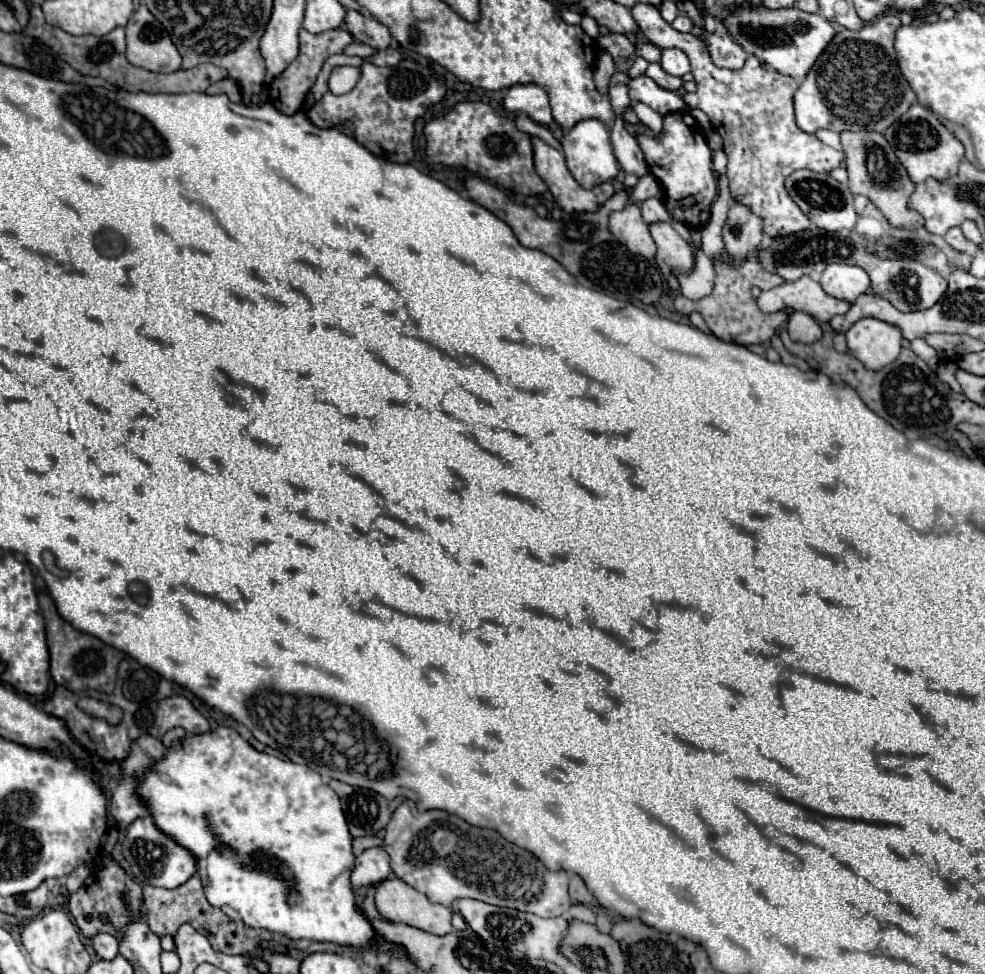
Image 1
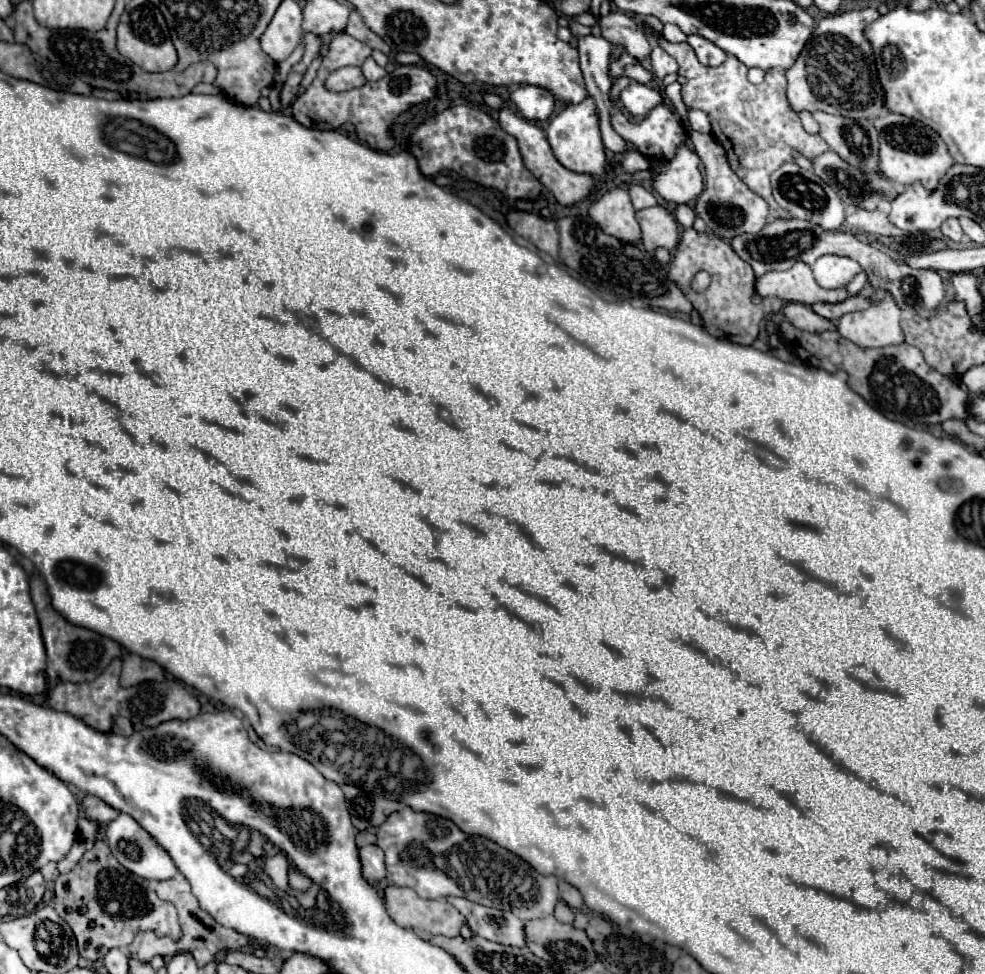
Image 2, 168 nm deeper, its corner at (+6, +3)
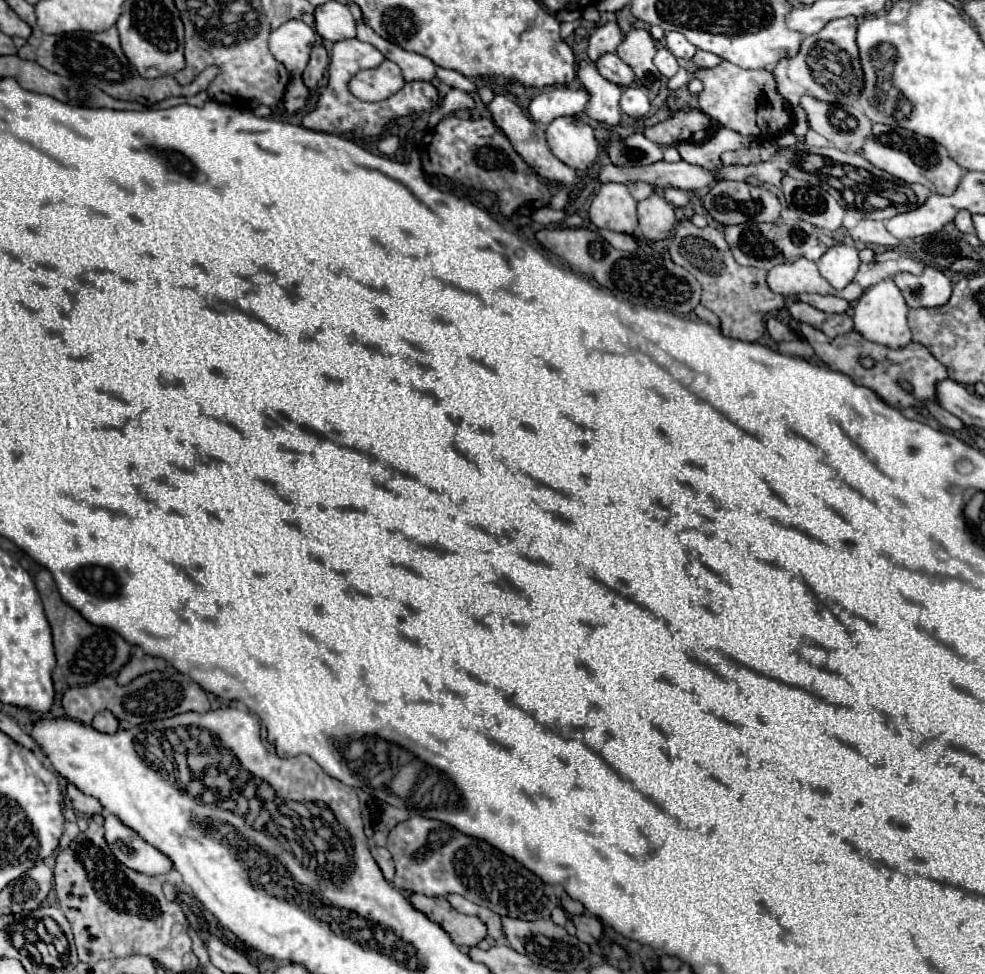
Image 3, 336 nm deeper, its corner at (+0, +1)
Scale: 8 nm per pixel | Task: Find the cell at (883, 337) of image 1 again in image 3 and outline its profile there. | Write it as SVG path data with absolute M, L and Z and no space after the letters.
M883 280L875 286L871 286L855 304L853 308L853 330L859 332L865 340L883 344L887 348L903 348L911 342L911 330L907 324L907 304L901 296L901 290L895 286L893 280Z

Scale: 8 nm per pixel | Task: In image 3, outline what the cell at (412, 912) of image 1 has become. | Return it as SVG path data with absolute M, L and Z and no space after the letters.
M411 894L409 902L413 904L415 910L423 912L431 922L439 924L453 940L453 944L461 946L477 946L479 940L487 936L487 928L483 922L475 916L467 916L457 912L447 898L427 898L423 894Z

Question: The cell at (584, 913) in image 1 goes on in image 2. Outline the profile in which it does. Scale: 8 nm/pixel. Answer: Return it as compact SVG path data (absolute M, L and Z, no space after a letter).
M557 902L553 916L555 916L557 920L561 920L561 922L573 922L573 916L575 916L575 914L573 914L573 910L571 910L565 902Z

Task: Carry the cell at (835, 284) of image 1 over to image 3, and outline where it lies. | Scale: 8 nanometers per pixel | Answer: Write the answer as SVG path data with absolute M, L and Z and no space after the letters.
M851 244L833 246L817 262L819 272L835 290L843 290L855 278L859 266L861 266L861 260L859 260L857 248Z

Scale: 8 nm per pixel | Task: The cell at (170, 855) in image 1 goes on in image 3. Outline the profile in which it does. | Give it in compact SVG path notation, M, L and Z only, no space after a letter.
M105 814L105 840L115 858L135 872L147 876L165 876L173 870L173 862L163 852L145 842L113 814Z

